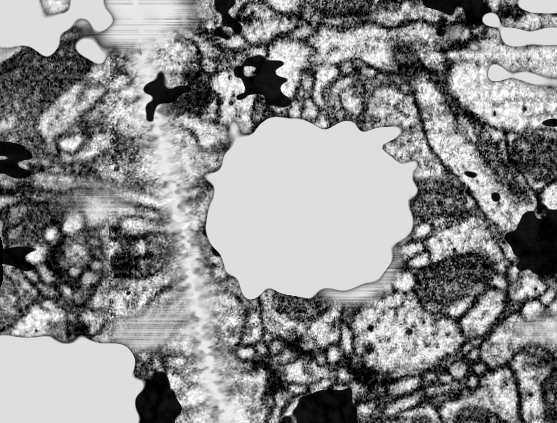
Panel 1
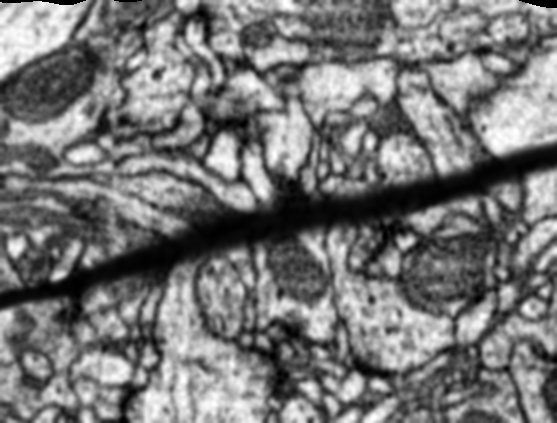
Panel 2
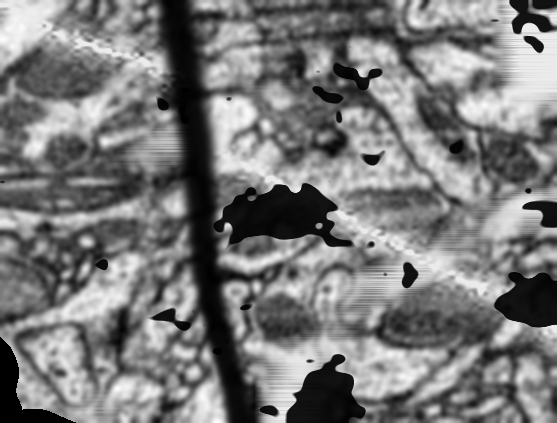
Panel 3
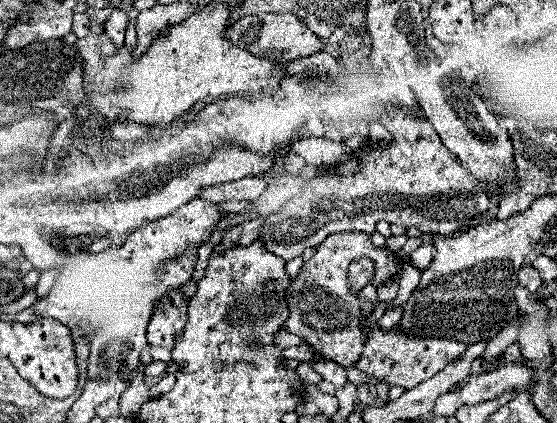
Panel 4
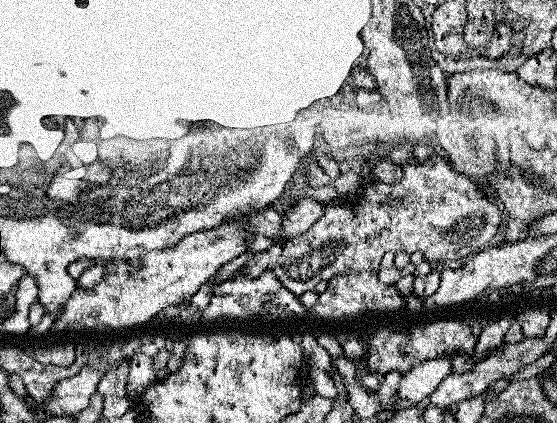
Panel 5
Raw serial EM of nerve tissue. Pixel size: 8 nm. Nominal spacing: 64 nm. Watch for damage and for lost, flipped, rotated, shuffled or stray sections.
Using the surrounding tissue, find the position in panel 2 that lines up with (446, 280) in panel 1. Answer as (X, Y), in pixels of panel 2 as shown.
(440, 262)

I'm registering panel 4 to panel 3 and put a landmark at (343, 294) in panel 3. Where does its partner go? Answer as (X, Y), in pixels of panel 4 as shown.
(371, 280)

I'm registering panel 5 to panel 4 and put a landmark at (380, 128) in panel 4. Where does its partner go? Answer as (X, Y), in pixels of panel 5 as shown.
(385, 154)

